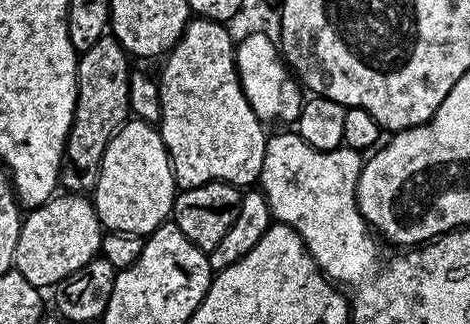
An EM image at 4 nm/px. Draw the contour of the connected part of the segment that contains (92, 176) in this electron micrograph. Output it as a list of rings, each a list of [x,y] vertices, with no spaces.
[[[108,33],[95,42],[90,49],[85,49],[78,56],[79,68],[77,69],[77,101],[75,102],[75,120],[67,134],[67,144],[63,150],[63,165],[59,169],[59,182],[64,192],[91,193],[94,192],[105,149],[109,149],[109,141],[128,122],[131,115],[129,105],[129,81],[133,70],[132,60],[125,48],[115,40],[114,35]]]

